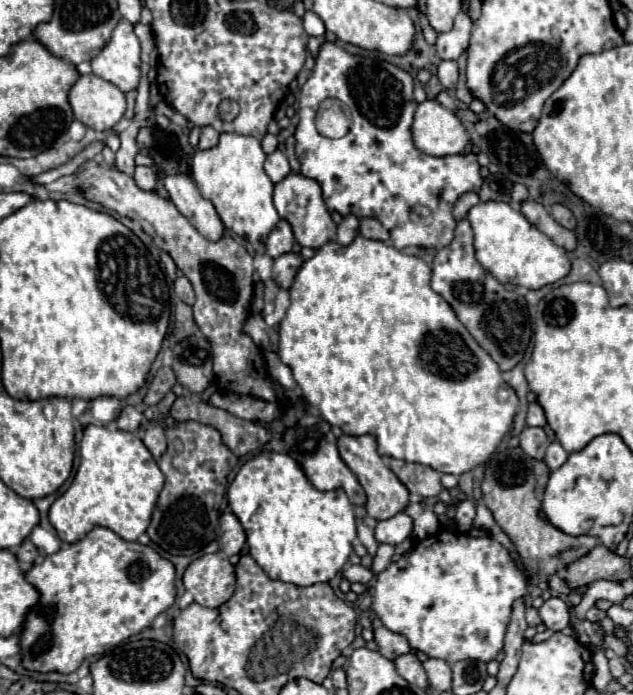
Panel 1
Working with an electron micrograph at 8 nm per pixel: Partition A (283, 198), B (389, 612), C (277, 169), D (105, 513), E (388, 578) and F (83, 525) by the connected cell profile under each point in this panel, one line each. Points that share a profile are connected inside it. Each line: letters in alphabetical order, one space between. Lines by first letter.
A
B E
C
D F

